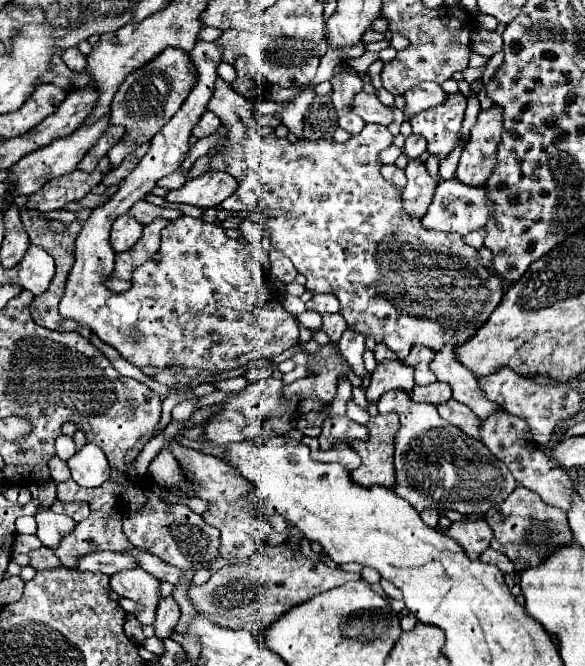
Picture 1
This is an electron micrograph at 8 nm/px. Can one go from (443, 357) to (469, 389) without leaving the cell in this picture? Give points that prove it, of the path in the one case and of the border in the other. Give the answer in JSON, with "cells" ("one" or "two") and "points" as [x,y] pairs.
{"cells":"one","points":[[450,376]]}

